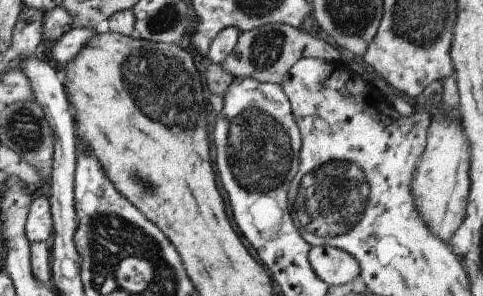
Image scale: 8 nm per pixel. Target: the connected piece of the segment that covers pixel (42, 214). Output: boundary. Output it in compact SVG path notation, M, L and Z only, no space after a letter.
M37 197L30 204L26 220L26 239L31 242L51 242L54 226L47 197Z

